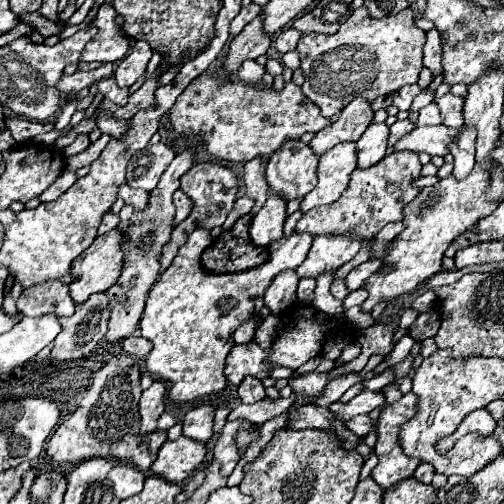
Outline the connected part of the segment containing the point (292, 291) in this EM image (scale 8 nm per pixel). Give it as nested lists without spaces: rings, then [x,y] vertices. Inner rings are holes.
[[[296,270],[280,272],[280,276],[274,276],[272,284],[264,292],[264,304],[272,310],[272,314],[280,314],[294,304],[298,280],[300,278],[296,276]]]

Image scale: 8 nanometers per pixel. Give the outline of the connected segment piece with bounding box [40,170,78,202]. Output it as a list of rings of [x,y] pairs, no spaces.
[[[64,170],[64,174],[48,188],[48,190],[44,190],[42,194],[40,194],[40,200],[42,202],[52,202],[52,200],[58,200],[74,182],[78,180],[78,176],[76,176],[76,172],[72,172],[72,170]]]

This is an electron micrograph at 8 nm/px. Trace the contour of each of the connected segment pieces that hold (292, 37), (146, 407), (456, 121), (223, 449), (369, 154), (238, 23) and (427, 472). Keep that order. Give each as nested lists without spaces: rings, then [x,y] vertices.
[[[282,28],[282,30],[278,32],[276,40],[274,40],[276,50],[282,52],[282,54],[296,50],[296,44],[298,44],[300,36],[302,36],[302,32],[298,32],[296,28]]]
[[[156,380],[148,390],[142,392],[140,398],[142,434],[156,430],[156,420],[164,412],[164,396],[166,396],[166,384],[162,380]]]
[[[444,94],[436,100],[436,104],[440,106],[440,112],[444,116],[444,126],[448,128],[460,128],[460,124],[464,124],[462,118],[462,104],[464,98],[462,96],[454,96],[454,94]]]
[[[242,420],[228,422],[214,446],[214,460],[222,464],[222,476],[230,476],[240,460],[240,450],[236,444],[236,432],[240,430]]]
[[[370,124],[362,134],[358,144],[358,168],[370,168],[378,164],[386,156],[388,148],[388,126],[386,124]]]
[[[250,4],[250,6],[246,6],[246,8],[242,8],[240,12],[238,12],[238,16],[232,20],[232,24],[230,24],[230,34],[232,36],[236,36],[236,34],[240,34],[242,32],[242,28],[250,22],[250,20],[254,20],[258,14],[260,14],[260,6],[258,4]]]
[[[422,462],[422,464],[416,468],[416,472],[414,472],[414,478],[420,480],[422,484],[430,484],[432,476],[434,476],[434,468],[432,468],[432,464],[428,464],[428,462]]]

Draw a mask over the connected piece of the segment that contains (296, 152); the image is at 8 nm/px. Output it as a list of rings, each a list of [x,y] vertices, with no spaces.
[[[286,140],[270,158],[268,158],[268,168],[266,168],[266,180],[270,184],[272,192],[278,192],[286,200],[294,198],[304,198],[318,182],[316,178],[316,168],[318,168],[318,156],[312,152],[308,144],[302,140]]]

